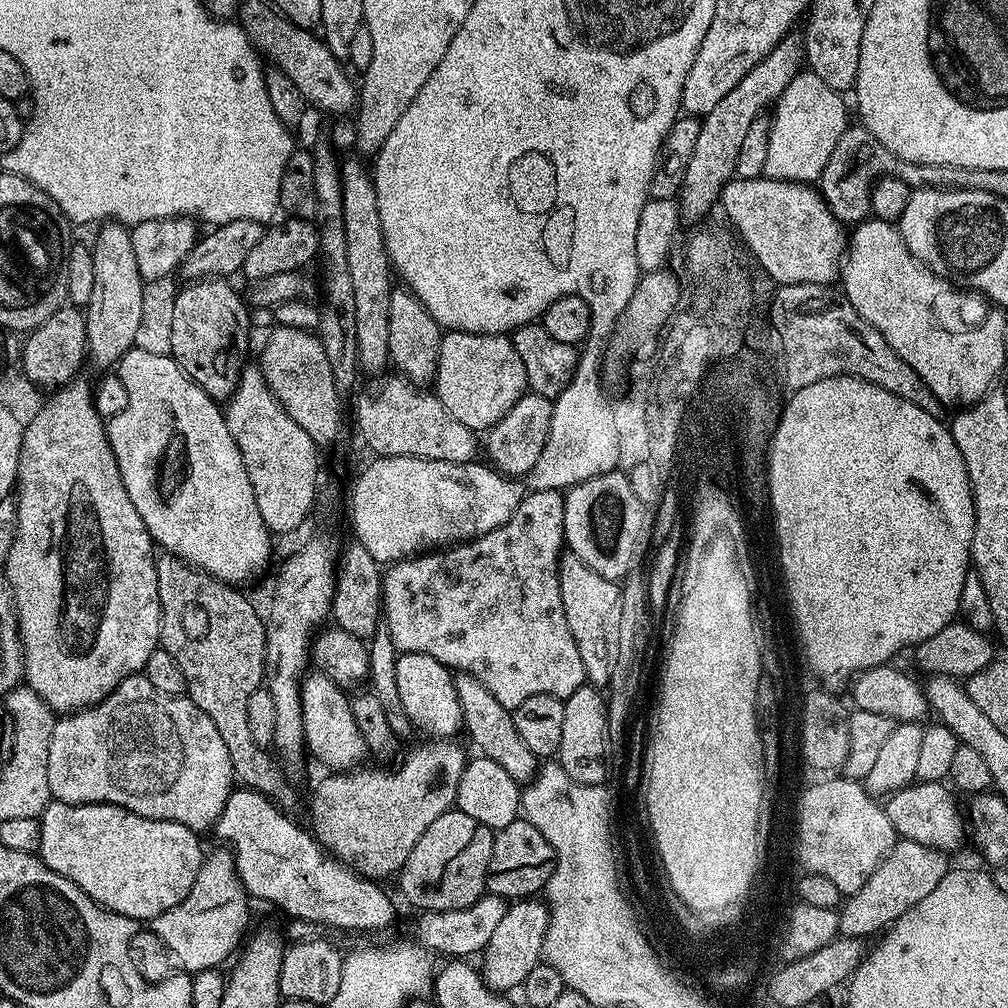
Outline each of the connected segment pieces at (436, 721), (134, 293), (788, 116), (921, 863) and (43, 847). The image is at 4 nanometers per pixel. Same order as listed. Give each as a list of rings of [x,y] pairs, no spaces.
[[[405,652],[397,655],[396,660],[396,696],[400,699],[400,708],[408,715],[408,720],[420,732],[428,732],[432,738],[452,738],[461,731],[464,715],[462,706],[458,702],[458,690],[453,673],[442,662],[430,658],[426,654]]]
[[[104,222],[99,228],[100,233],[96,236],[96,245],[92,248],[92,260],[90,259],[94,291],[90,294],[90,302],[83,309],[84,335],[90,360],[92,356],[96,364],[111,365],[137,343],[140,319],[144,316],[146,280],[140,274],[138,258],[134,258],[131,231],[119,222]]]
[[[801,70],[774,105],[776,117],[770,120],[764,172],[777,182],[819,181],[838,138],[850,124],[844,99],[816,74]]]
[[[901,839],[896,843],[900,844],[893,843],[887,849],[886,855],[866,878],[863,886],[841,903],[838,909],[840,936],[869,938],[868,936],[874,935],[876,931],[879,933],[887,929],[896,923],[897,917],[905,910],[912,908],[930,890],[936,888],[950,870],[947,855],[934,852],[913,840]]]
[[[52,802],[45,808],[38,821],[40,825],[40,845],[38,849],[40,859],[49,868],[54,869],[55,872],[61,872],[64,876],[72,879],[88,896],[103,904],[105,908],[109,908],[112,912],[118,912],[123,916],[130,916],[136,922],[140,922],[140,920],[150,922],[156,916],[160,916],[163,912],[170,910],[174,906],[178,906],[178,902],[186,899],[194,886],[194,878],[198,878],[198,870],[201,864],[204,863],[206,855],[205,849],[200,849],[200,840],[196,837],[199,835],[193,829],[182,826],[178,822],[155,820],[154,818],[139,816],[113,804],[62,804]]]

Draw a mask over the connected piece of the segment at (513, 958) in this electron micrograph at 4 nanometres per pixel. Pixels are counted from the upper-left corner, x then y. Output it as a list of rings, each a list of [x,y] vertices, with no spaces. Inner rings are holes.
[[[536,898],[528,899],[532,900],[520,900],[516,905],[513,903],[509,907],[502,922],[494,926],[494,935],[490,937],[490,942],[482,953],[484,982],[500,994],[508,994],[511,988],[519,989],[524,983],[526,974],[530,974],[530,970],[542,956],[542,941],[548,929],[550,913],[547,903],[539,904]]]

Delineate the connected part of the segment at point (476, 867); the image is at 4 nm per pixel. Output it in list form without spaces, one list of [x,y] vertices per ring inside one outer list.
[[[458,810],[443,812],[430,826],[426,826],[426,832],[410,850],[398,873],[400,879],[400,892],[416,908],[424,908],[428,912],[449,912],[459,908],[468,908],[479,896],[485,895],[484,879],[490,876],[488,863],[492,857],[493,829],[485,824],[474,822],[470,814],[462,814]]]

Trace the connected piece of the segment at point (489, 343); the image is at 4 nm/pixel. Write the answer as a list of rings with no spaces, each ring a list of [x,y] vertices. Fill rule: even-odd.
[[[450,331],[441,335],[436,352],[434,396],[439,407],[459,424],[470,430],[491,429],[525,395],[527,387],[522,358],[518,358],[507,335],[479,336]]]

